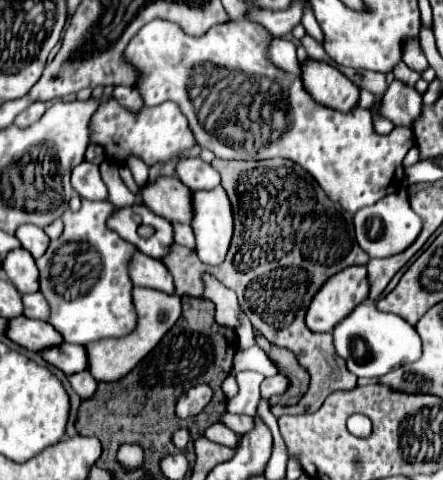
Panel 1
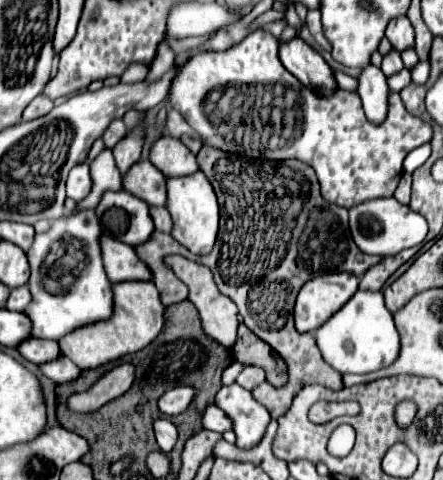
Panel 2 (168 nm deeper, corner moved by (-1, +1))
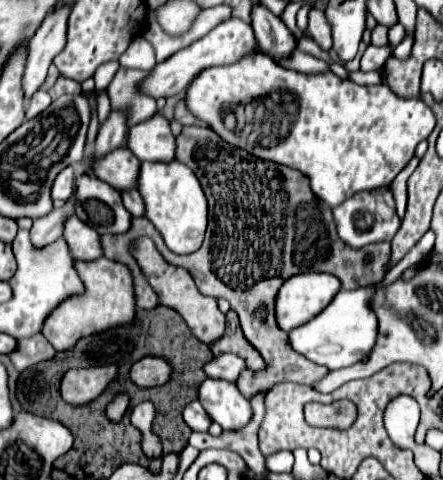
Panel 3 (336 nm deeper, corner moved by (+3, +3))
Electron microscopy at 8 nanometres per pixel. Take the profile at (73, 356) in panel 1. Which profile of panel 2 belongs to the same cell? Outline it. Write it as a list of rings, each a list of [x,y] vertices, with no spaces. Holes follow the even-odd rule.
[[[31,338],[25,340],[19,348],[17,348],[29,362],[35,364],[47,364],[53,362],[61,356],[61,348],[57,340],[43,340],[43,338]]]

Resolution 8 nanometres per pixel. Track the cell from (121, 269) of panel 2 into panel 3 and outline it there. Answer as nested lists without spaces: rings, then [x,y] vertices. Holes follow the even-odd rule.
[[[67,216],[63,224],[63,238],[69,246],[69,252],[77,260],[97,260],[101,258],[101,246],[97,244],[99,234],[93,232],[87,224],[81,224],[77,216]]]

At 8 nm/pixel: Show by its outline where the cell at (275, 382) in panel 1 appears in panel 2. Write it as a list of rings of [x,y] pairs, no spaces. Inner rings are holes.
[[[245,366],[245,370],[237,378],[237,384],[241,384],[247,390],[253,390],[261,382],[265,382],[265,370],[261,370],[259,366]]]

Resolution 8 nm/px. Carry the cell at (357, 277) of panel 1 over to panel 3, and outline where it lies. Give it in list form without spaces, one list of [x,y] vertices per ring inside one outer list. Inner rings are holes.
[[[297,274],[285,280],[275,298],[277,326],[285,332],[315,318],[339,292],[341,282],[333,274]]]

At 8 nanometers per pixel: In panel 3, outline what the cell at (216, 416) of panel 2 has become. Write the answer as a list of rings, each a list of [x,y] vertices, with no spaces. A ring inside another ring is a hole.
[[[195,400],[195,402],[189,402],[189,404],[183,408],[181,414],[183,414],[185,424],[187,424],[191,430],[199,430],[199,432],[207,432],[207,430],[209,430],[211,420],[209,420],[209,416],[203,412],[201,404],[197,404],[197,400]]]

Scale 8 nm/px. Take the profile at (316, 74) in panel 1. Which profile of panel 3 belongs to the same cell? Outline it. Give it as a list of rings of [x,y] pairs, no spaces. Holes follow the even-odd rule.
[[[261,2],[251,8],[251,26],[255,30],[255,38],[259,48],[277,60],[277,56],[289,56],[297,46],[293,34],[287,30],[281,18],[273,16]]]

